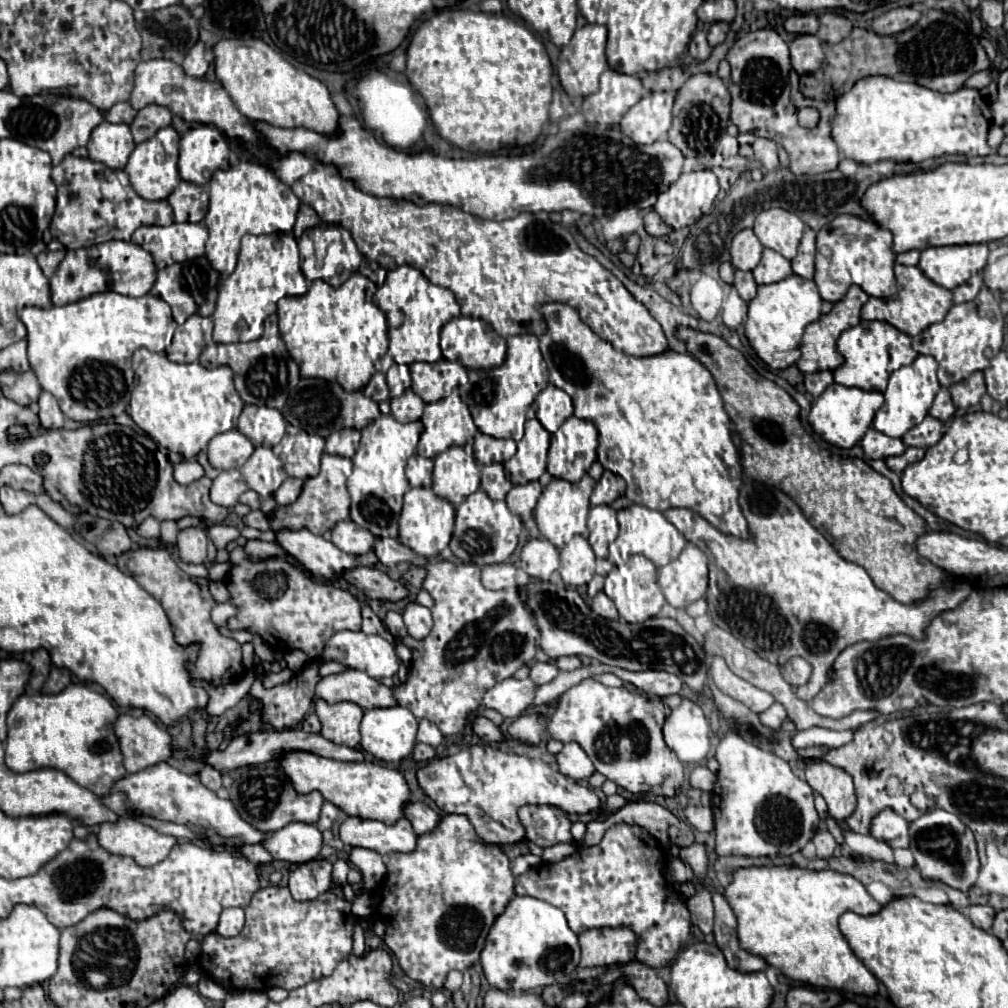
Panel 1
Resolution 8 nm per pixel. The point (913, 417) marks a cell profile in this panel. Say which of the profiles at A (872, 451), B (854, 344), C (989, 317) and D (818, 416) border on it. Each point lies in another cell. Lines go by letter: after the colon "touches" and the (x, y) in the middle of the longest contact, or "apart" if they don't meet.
A: touches (884, 433)
B: touches (897, 369)
C: touches (937, 364)
D: touches (878, 408)

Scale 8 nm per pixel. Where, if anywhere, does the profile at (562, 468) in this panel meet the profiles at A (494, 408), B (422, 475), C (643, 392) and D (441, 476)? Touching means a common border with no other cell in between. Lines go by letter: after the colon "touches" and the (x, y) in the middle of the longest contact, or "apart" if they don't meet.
A: apart
B: apart
C: touches (595, 428)
D: apart

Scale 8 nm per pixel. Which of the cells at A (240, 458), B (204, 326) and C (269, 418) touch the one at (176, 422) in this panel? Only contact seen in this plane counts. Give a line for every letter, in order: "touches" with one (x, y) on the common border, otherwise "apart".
A: touches (218, 434)
B: touches (180, 362)
C: touches (239, 416)

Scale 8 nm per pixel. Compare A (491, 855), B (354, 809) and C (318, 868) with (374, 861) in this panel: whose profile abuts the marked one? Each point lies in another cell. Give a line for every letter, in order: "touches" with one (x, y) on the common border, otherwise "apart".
A: touches (384, 876)
B: apart
C: apart

